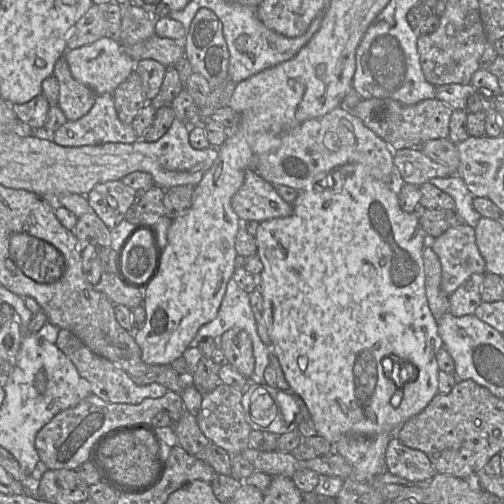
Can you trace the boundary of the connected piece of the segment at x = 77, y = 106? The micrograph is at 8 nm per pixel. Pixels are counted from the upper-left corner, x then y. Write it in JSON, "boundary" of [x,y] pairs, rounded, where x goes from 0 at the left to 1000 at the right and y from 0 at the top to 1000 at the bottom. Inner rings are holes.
{"boundary":[[[129,111],[113,119],[105,149],[117,167],[115,210],[133,240],[151,240],[171,228],[185,212],[192,188],[147,157]]]}

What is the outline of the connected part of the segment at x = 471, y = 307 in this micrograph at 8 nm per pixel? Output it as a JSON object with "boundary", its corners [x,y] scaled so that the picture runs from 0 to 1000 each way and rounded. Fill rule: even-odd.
{"boundary":[[[937,544],[893,587],[889,617],[905,627],[940,623],[956,599],[954,573],[960,544]]]}

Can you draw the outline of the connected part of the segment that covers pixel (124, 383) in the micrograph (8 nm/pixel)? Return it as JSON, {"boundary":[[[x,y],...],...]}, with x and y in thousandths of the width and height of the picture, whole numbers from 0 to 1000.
{"boundary":[[[119,653],[113,688],[145,718],[161,748],[179,760],[183,782],[218,800],[276,802],[290,790],[317,790],[333,776],[313,760],[272,764],[240,730],[175,692],[159,673],[133,653]]]}

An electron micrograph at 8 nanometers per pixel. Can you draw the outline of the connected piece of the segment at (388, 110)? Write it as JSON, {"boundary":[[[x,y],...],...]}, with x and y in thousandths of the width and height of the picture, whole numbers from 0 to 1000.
{"boundary":[[[734,194],[716,196],[694,220],[780,300],[788,300],[827,294],[849,278],[889,274],[899,216],[863,194],[839,198],[823,208],[802,208],[772,194]]]}

